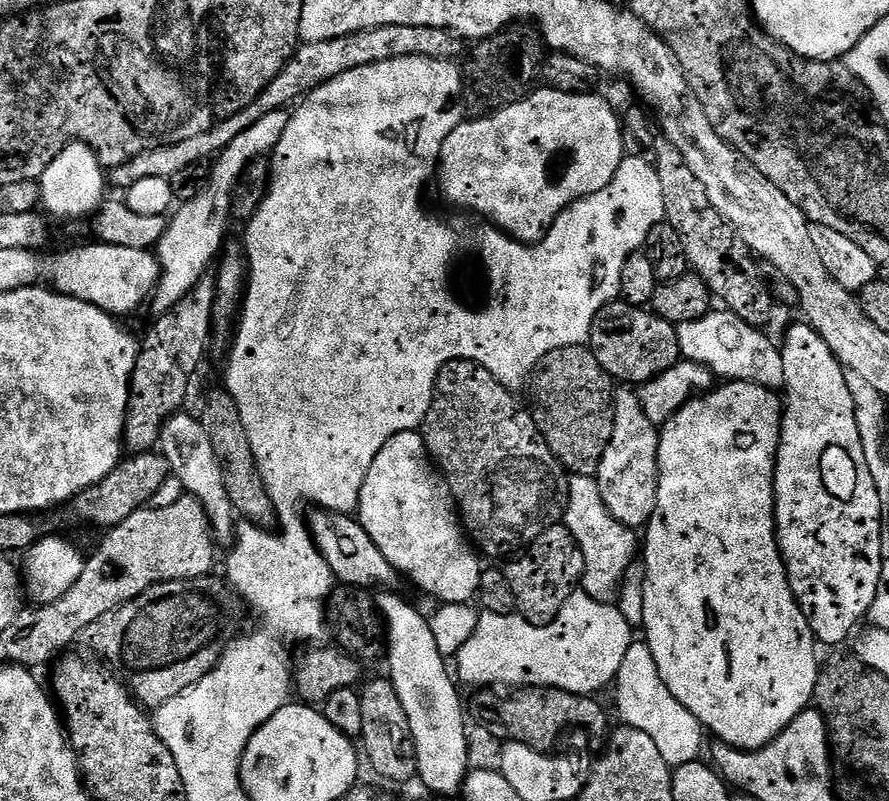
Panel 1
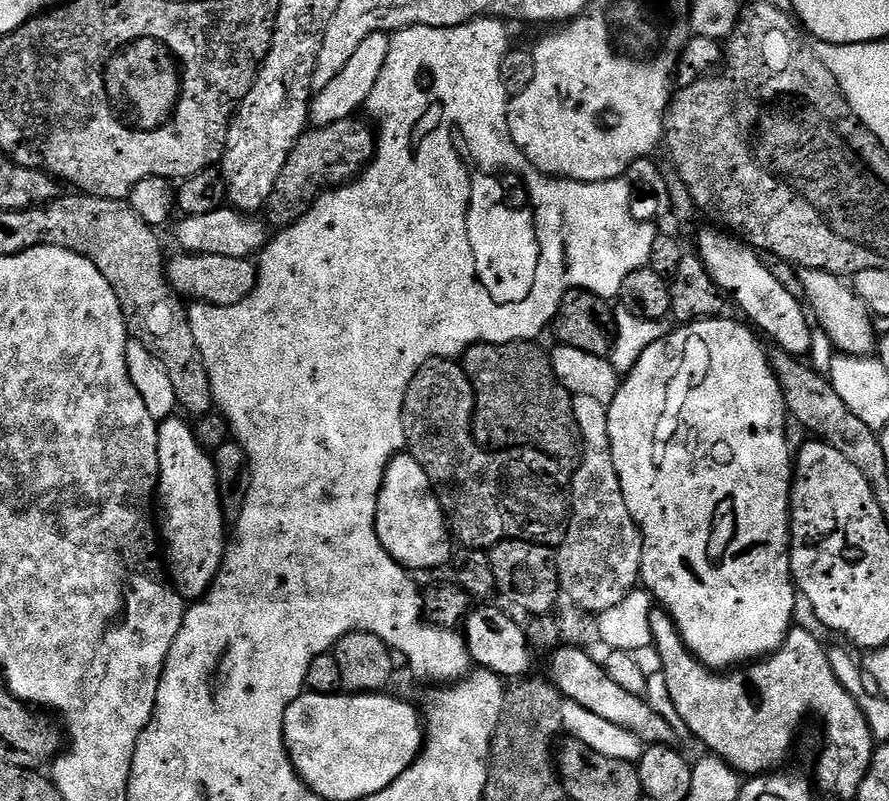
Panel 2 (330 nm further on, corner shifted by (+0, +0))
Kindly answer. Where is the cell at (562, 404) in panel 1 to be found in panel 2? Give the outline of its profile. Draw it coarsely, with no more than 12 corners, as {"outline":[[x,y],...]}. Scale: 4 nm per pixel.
{"outline":[[532,342],[475,344],[472,439],[584,459],[572,393]]}

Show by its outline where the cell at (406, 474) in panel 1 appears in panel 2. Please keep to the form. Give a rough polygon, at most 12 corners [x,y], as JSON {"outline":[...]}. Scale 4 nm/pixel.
{"outline":[[389,462],[382,546],[409,570],[440,568],[454,540],[426,470]]}

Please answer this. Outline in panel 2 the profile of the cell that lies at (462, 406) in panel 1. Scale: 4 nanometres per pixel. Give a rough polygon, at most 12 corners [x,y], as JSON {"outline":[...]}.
{"outline":[[428,360],[406,448],[457,545],[559,546],[570,488],[544,452],[472,439],[463,363]]}

